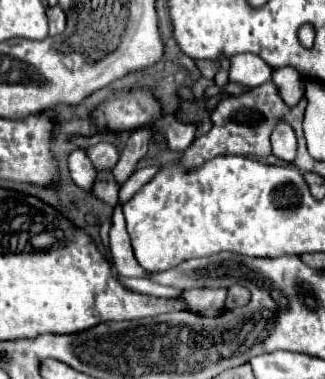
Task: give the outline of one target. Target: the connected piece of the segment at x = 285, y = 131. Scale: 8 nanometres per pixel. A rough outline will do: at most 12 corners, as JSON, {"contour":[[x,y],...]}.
{"contour":[[284,121],[272,133],[272,155],[286,163],[296,159],[296,136]]}

